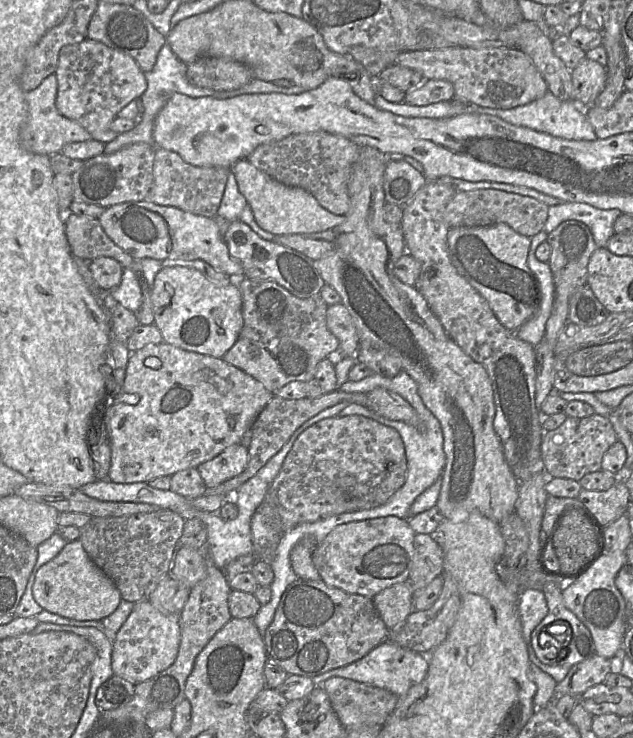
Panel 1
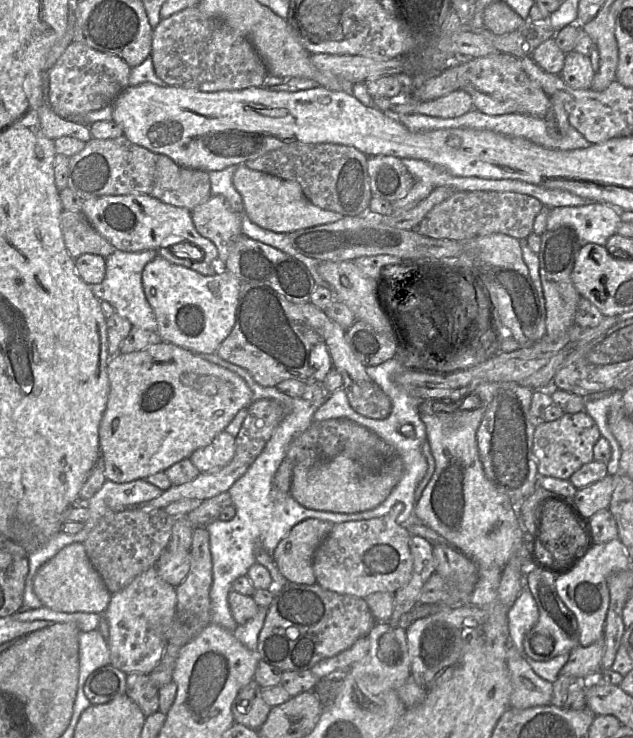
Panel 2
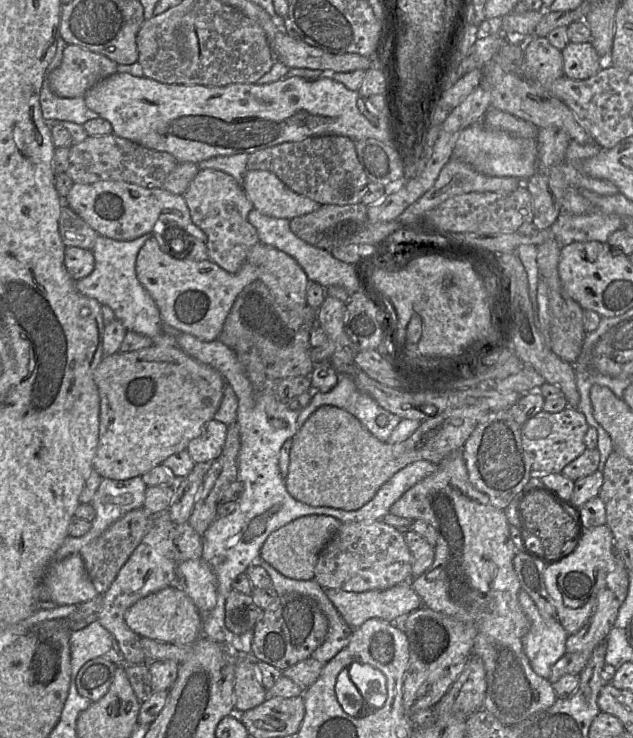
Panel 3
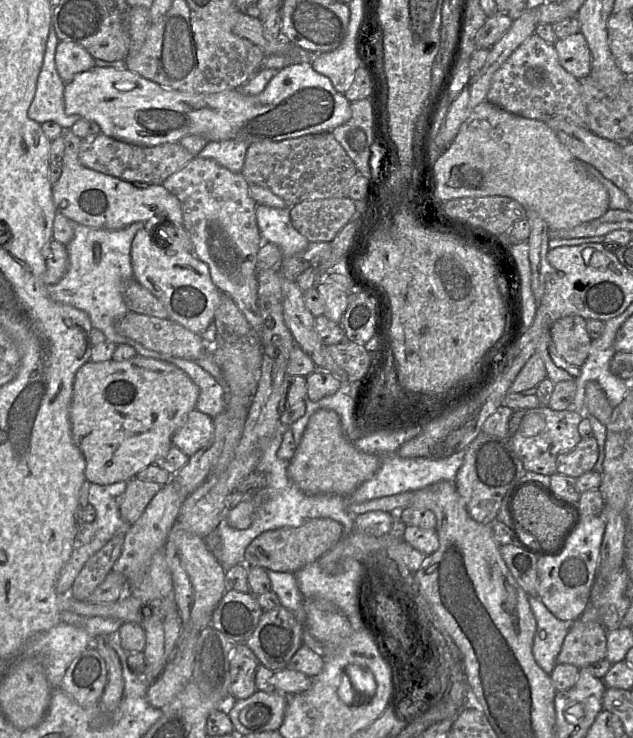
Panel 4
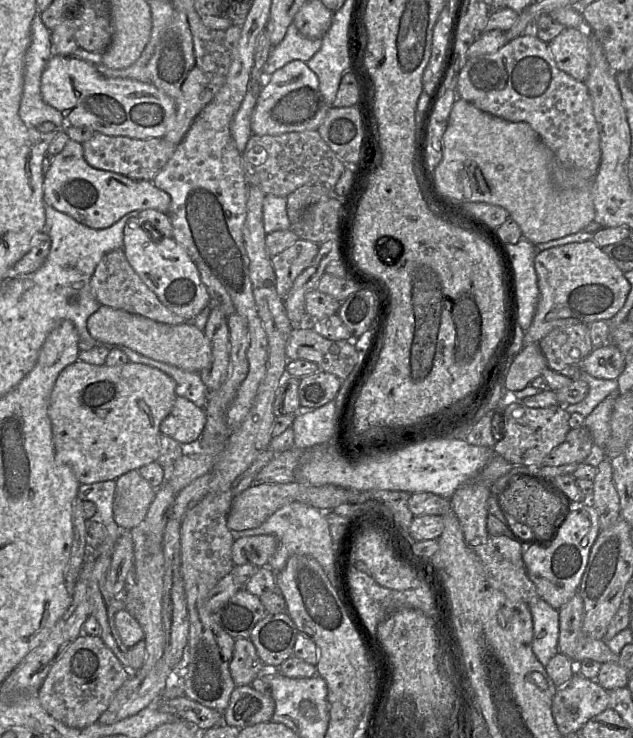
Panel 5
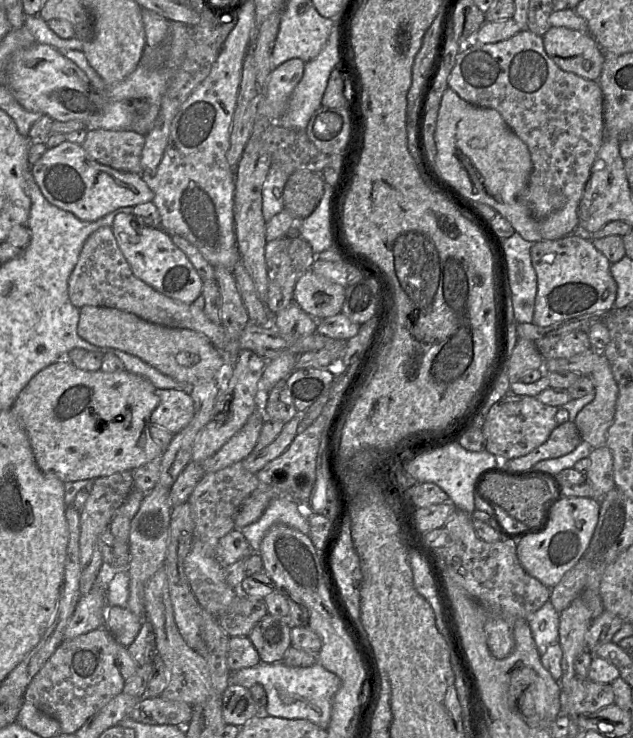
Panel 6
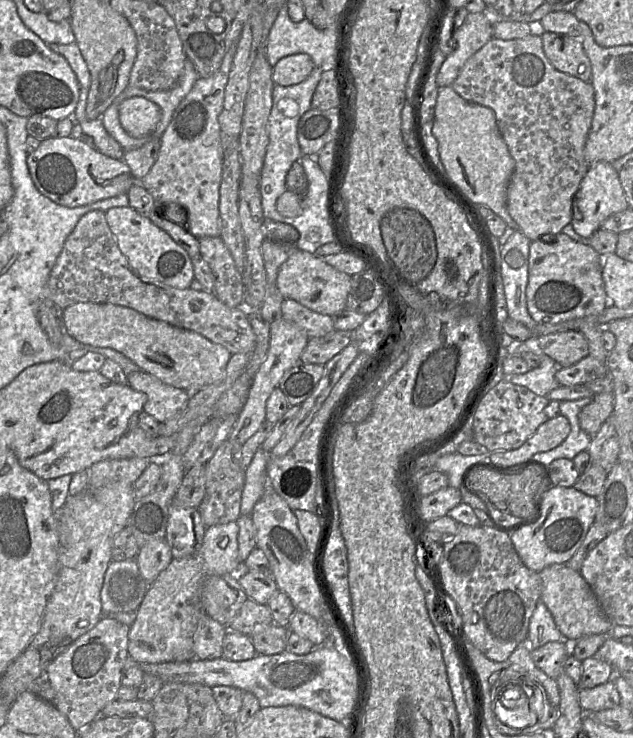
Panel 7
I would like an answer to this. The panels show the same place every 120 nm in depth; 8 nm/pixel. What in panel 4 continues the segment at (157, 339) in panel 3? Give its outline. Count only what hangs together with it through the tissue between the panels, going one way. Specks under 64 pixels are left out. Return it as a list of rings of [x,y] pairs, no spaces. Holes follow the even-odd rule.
[[[135,222],[119,230],[95,229],[76,224],[74,237],[66,245],[68,272],[58,283],[48,285],[48,292],[54,301],[86,312],[92,328],[103,332],[107,340],[116,345],[129,345],[141,355],[162,359],[162,354],[173,356],[149,350],[134,340],[117,334],[114,330],[114,323],[132,312],[124,301],[124,293],[132,280],[136,279],[131,265],[131,244],[137,231],[145,229],[144,224]]]

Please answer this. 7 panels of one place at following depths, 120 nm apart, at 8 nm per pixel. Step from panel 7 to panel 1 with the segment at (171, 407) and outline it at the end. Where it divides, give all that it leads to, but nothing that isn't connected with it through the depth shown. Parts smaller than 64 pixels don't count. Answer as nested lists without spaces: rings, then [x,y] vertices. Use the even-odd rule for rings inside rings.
[[[241,443],[234,444],[215,458],[201,463],[197,469],[207,488],[214,488],[242,473],[247,466],[248,458],[247,448]]]

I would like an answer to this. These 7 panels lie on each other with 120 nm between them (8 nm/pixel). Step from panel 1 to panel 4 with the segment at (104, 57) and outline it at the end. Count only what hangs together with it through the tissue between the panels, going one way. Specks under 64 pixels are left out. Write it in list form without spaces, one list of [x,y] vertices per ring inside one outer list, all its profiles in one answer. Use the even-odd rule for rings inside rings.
[[[60,41],[56,47],[55,63],[61,79],[68,83],[77,74],[94,68],[96,59],[80,44]]]

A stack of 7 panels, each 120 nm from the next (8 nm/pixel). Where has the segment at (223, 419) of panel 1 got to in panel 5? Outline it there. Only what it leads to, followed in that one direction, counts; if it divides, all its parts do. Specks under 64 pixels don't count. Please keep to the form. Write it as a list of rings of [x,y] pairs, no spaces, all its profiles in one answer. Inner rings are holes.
[[[77,361],[68,365],[59,374],[48,405],[56,458],[72,469],[80,484],[116,480],[131,470],[158,462],[160,424],[172,410],[175,389],[176,383],[169,375],[143,364],[128,362],[110,367]]]

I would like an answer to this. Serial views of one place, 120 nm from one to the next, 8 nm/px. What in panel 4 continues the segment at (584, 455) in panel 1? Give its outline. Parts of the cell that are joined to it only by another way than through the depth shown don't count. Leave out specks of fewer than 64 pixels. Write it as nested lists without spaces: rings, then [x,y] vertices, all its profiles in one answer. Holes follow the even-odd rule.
[[[545,405],[527,409],[517,431],[508,441],[512,451],[522,461],[526,471],[551,476],[557,473],[557,458],[574,449],[582,439],[578,431],[581,420],[581,415],[576,412],[556,411]]]

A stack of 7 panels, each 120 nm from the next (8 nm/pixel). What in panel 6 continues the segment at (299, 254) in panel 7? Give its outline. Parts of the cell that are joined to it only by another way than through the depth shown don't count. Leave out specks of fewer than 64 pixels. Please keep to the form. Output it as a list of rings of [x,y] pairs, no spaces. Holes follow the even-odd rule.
[[[306,271],[296,282],[293,302],[316,320],[341,313],[346,287]]]

